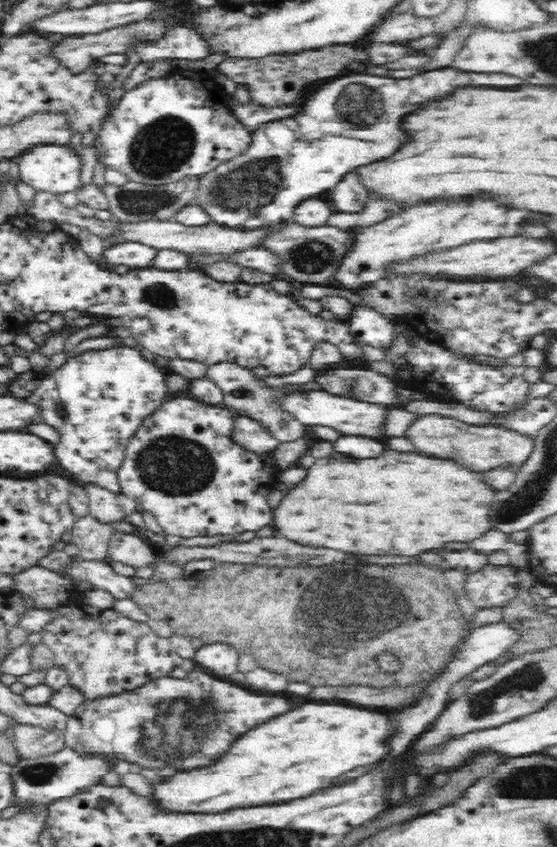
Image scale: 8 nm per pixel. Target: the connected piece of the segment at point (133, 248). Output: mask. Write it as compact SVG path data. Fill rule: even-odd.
M122 241L107 245L101 254L101 265L126 266L132 269L146 269L151 263L157 250L141 242Z

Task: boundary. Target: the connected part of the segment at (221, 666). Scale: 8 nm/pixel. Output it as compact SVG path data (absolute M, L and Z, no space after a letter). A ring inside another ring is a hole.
M222 643L205 644L195 650L192 660L209 672L220 676L236 674L238 664L241 662L238 650Z

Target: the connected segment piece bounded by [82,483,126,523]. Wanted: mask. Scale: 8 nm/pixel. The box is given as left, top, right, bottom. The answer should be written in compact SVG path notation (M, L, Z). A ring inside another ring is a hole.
M86 483L82 486L89 496L89 514L103 523L120 521L125 518L118 501L117 493L110 489L104 489L96 484Z

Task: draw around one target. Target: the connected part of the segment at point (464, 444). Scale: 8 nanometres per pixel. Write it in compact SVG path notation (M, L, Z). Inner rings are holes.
M424 414L416 418L406 428L404 438L410 440L416 450L438 458L456 458L458 462L464 462L464 466L472 466L472 470L492 470L504 464L520 466L530 456L533 447L533 437L497 425L464 424L442 414Z

